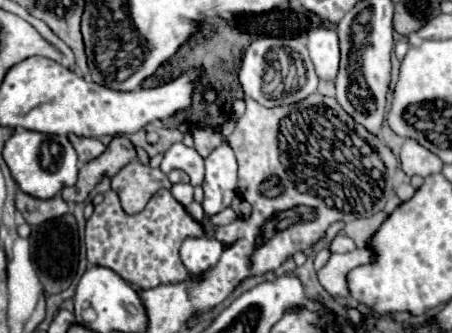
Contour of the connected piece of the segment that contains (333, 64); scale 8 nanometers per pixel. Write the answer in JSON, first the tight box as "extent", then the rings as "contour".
{"extent":[307,28,339,82],"contour":[[[315,28],[309,32],[309,42],[307,42],[309,56],[313,60],[315,72],[321,80],[333,82],[337,76],[339,68],[339,38],[335,30],[329,28]]]}

